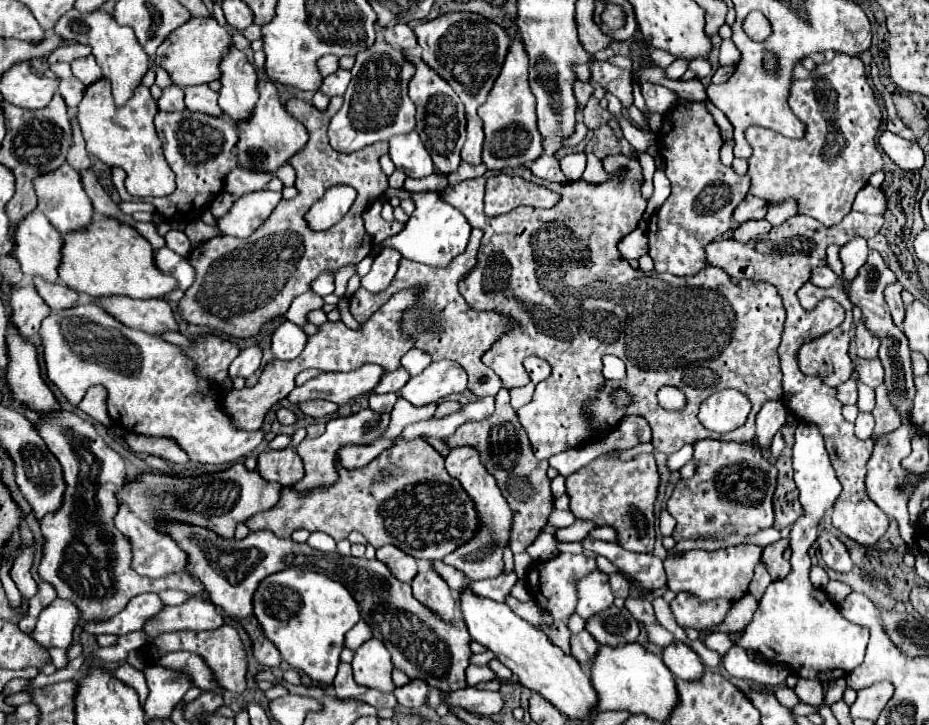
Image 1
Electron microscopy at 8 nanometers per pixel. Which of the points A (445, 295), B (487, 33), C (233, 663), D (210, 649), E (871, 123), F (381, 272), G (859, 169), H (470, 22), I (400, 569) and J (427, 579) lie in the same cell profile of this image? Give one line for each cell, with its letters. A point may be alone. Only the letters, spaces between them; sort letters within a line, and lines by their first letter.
A
B H
C D
E G
F
I
J

